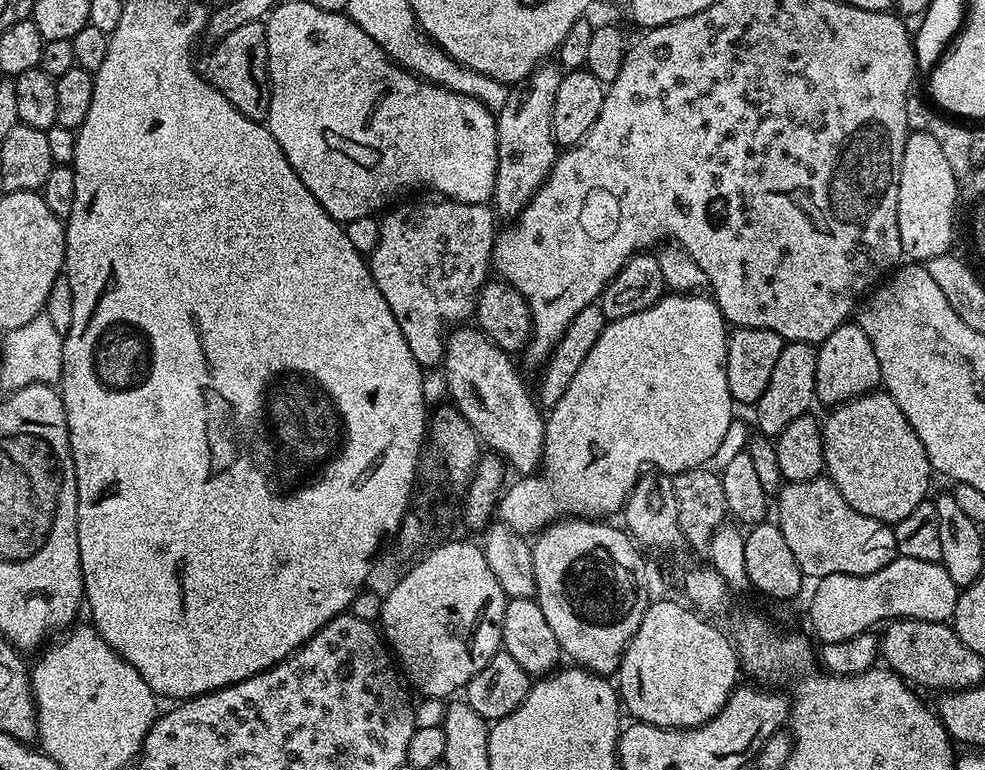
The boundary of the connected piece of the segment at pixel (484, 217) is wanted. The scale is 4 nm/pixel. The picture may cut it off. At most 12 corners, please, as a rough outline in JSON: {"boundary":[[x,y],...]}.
{"boundary":[[447,198],[385,211],[370,254],[425,370],[475,313],[497,221]]}

